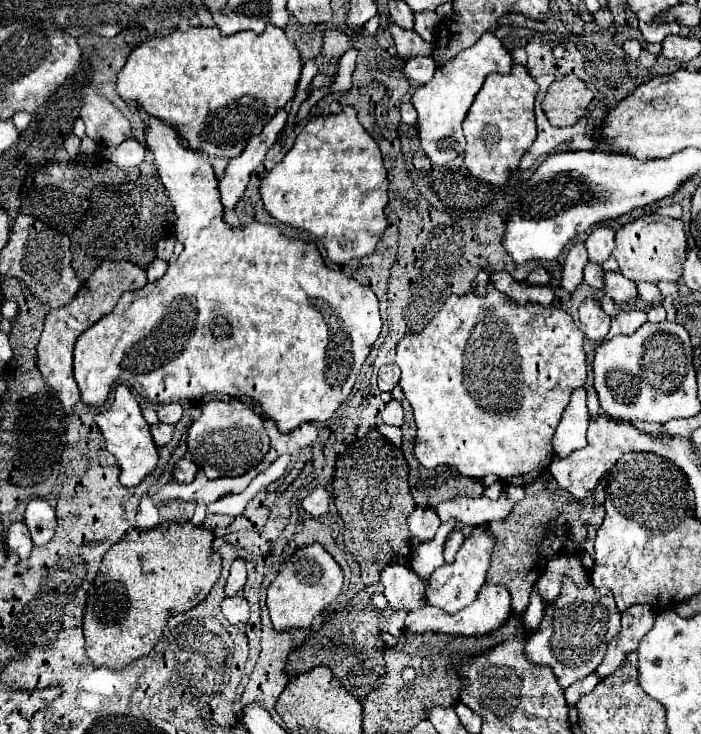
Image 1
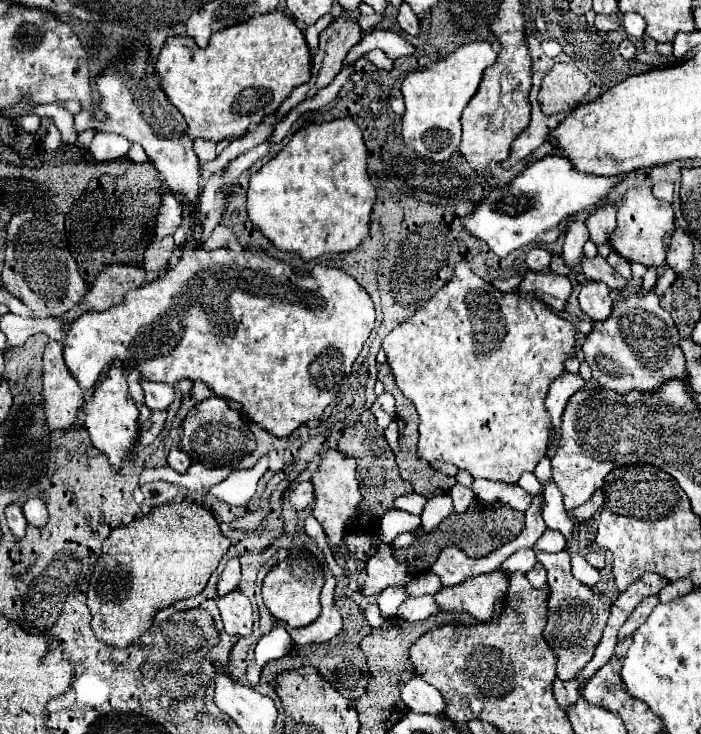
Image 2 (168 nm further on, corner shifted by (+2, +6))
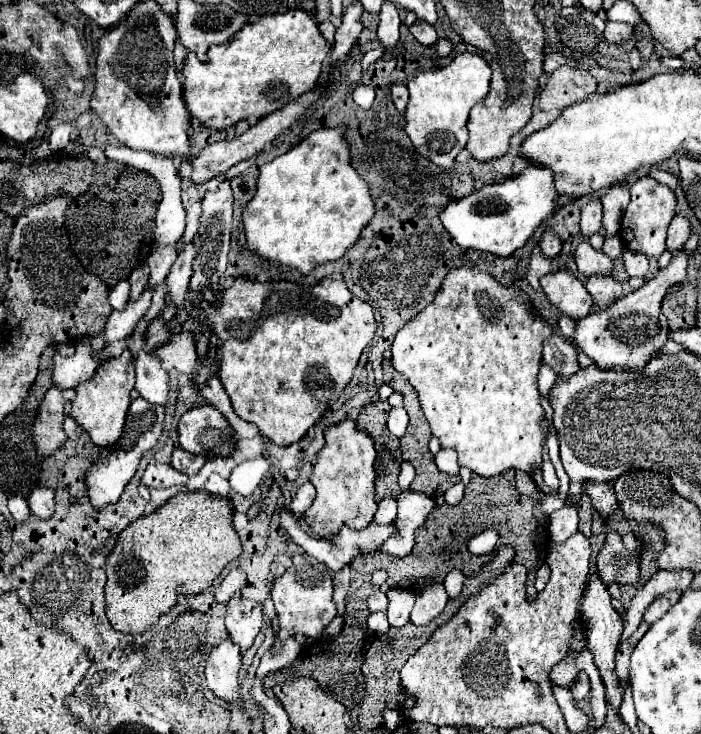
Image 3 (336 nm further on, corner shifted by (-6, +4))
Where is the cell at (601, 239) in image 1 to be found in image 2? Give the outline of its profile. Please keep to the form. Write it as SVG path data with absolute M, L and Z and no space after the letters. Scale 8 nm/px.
M614 204L600 206L594 214L588 216L586 226L588 226L588 232L590 232L590 240L596 246L608 242L612 230L616 228L616 206Z

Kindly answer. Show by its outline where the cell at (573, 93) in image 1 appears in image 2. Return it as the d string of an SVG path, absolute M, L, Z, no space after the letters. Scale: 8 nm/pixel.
M556 64L542 80L538 102L546 116L572 112L588 94L590 80L572 64Z

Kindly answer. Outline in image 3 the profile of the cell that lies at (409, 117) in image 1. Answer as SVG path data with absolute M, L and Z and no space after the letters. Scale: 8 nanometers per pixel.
M394 84L394 86L392 86L392 100L394 100L396 108L398 108L400 112L404 112L404 108L406 108L406 104L408 104L408 88L406 88L404 84Z

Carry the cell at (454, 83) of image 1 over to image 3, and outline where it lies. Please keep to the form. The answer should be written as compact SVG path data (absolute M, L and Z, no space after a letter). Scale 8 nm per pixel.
M464 52L458 54L446 68L436 72L420 72L408 82L410 102L406 106L404 130L420 156L442 168L454 164L454 158L460 150L464 150L468 140L468 112L488 94L490 74L492 70L480 54Z

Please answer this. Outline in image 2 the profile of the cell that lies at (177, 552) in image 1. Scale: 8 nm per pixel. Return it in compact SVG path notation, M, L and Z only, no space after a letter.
M184 500L184 502L178 502L178 504L166 504L166 506L152 508L150 514L146 514L146 516L142 516L142 518L134 518L130 524L116 528L116 530L104 540L104 544L102 544L102 554L100 554L96 566L94 566L92 580L90 580L90 590L88 590L88 608L90 608L90 614L92 614L92 622L90 622L90 624L92 624L92 630L94 630L96 638L98 638L100 642L112 646L112 648L126 648L126 646L130 646L132 642L136 642L136 640L152 626L152 620L154 620L154 616L156 616L158 610L174 604L176 600L192 598L192 596L196 596L196 594L200 594L200 592L204 590L210 574L216 570L216 566L218 566L218 562L222 560L222 556L226 554L228 546L230 546L230 540L220 534L220 526L218 526L216 518L212 516L212 512L206 510L204 506L196 504L196 502L186 502L186 500Z

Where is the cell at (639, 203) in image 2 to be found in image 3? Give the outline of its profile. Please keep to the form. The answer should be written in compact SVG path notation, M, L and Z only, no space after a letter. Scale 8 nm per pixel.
M650 176L638 178L630 186L630 194L632 194L632 200L630 200L630 204L626 208L626 214L622 218L620 238L622 238L622 242L628 250L646 254L648 258L650 256L658 258L666 250L666 244L664 244L666 228L668 228L672 216L676 214L676 196L666 184L660 184Z

